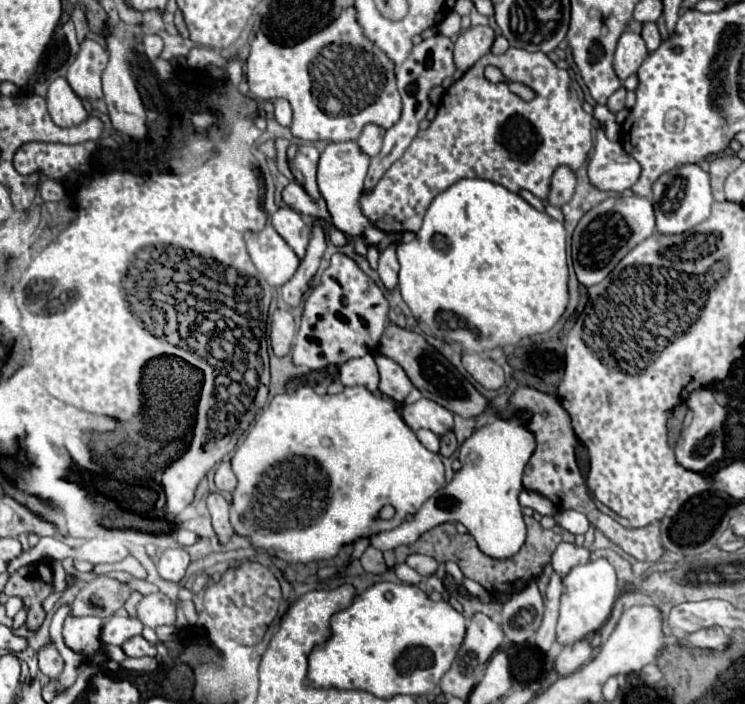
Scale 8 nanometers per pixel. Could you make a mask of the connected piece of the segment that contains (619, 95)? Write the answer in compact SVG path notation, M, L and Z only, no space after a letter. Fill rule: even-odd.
M619 87L619 89L609 97L607 107L609 107L613 113L621 111L621 109L625 107L625 95L627 95L627 89L625 89L625 87Z

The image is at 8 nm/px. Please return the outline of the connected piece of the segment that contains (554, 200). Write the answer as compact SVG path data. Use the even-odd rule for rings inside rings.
M559 167L553 177L551 177L551 189L549 189L549 197L545 199L549 205L555 207L563 207L575 189L575 173L567 167Z

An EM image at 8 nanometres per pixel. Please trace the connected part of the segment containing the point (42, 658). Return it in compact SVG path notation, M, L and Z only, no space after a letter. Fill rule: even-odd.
M47 643L45 647L41 647L39 651L39 669L49 677L49 679L55 679L61 669L63 669L63 659L59 655L59 651L55 649L53 643Z

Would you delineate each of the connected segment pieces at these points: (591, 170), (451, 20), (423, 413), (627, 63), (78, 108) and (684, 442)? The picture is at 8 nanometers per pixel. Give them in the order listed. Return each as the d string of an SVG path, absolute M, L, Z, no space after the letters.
M597 125L597 143L587 167L591 185L599 191L621 193L639 179L639 173L639 163L627 155L619 143L609 141L603 127Z
M449 13L447 19L437 27L437 31L447 37L455 37L459 33L459 29L461 29L461 17L457 13Z
M421 397L413 405L405 405L401 411L401 417L413 431L429 429L437 435L443 435L453 429L453 413L425 397Z
M625 31L621 37L619 37L619 43L617 43L617 51L615 51L615 73L621 81L625 81L629 75L633 75L643 59L647 57L647 47L645 47L645 41L639 33L631 33L631 31Z
M55 79L47 91L47 109L55 125L73 127L87 119L83 101L73 93L65 79Z
M699 389L699 391L691 393L687 397L687 405L693 411L695 417L693 417L691 425L681 431L681 437L675 445L675 457L685 469L701 473L707 465L711 465L713 461L723 457L723 451L725 451L725 421L729 417L729 411L715 401L715 397L709 389Z

